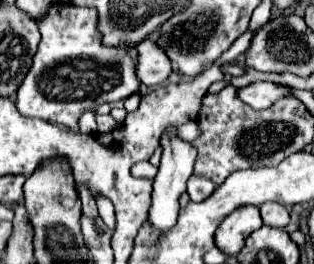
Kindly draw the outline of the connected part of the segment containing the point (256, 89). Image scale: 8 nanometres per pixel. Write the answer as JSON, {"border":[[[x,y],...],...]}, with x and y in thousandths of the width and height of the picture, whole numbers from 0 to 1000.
{"border":[[[812,311],[761,341],[761,371],[799,409],[863,409],[882,379],[933,364],[933,333],[876,311]]]}

